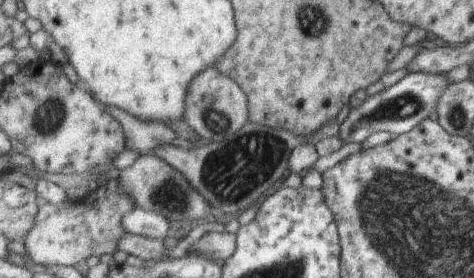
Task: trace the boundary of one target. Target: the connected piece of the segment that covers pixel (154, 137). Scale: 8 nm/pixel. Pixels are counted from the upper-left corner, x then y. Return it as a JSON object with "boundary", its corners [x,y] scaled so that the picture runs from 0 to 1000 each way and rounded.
{"boundary":[[[224,385],[257,450],[266,532],[293,547],[295,561],[327,554],[342,522],[371,496],[367,468],[346,442],[302,435],[257,392]]]}

